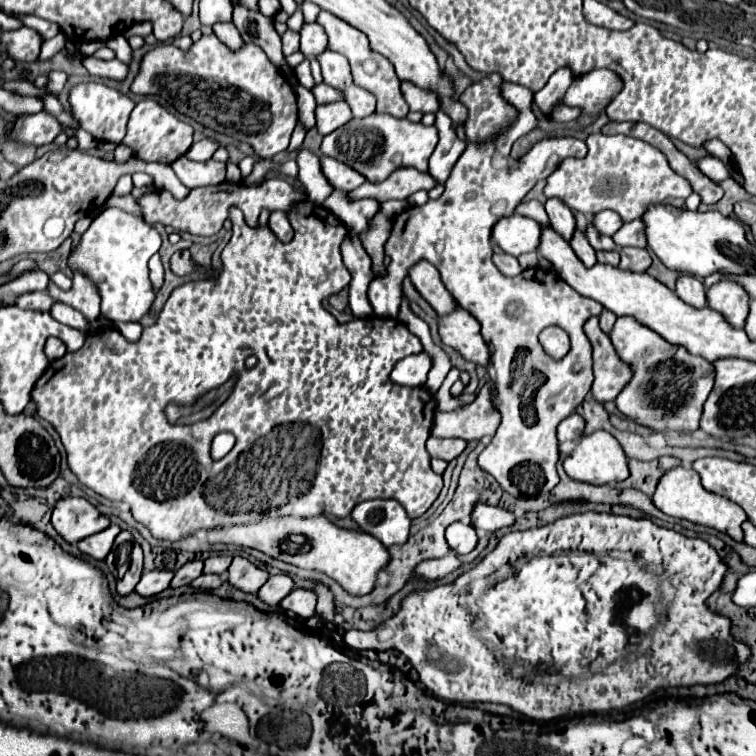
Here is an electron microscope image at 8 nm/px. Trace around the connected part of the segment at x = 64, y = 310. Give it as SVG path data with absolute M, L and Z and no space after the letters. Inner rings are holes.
M53 304L53 310L49 310L49 312L61 324L67 324L67 326L73 326L73 328L79 328L79 330L87 330L83 316L67 304Z

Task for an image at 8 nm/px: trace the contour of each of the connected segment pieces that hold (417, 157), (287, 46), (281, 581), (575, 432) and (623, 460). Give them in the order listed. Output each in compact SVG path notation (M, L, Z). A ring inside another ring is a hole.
M371 114L367 118L353 118L335 132L331 132L321 142L323 156L331 156L339 162L345 162L351 168L357 168L367 180L379 182L385 180L393 170L403 166L413 166L421 172L427 172L427 160L437 146L437 128L409 122L407 118L393 118L387 114ZM351 138L353 138L353 164L351 164Z
M287 30L283 36L283 54L293 54L299 50L299 32L293 32L293 30Z
M277 574L277 576L271 576L257 592L257 596L265 602L265 604L279 604L291 590L295 588L293 580L287 576L287 574Z
M573 412L571 416L567 416L559 428L557 428L557 438L559 442L567 442L567 440L577 440L583 436L583 430L585 430L585 420Z
M593 432L583 436L571 456L563 462L565 472L593 486L617 484L629 478L627 456L619 442L609 432Z

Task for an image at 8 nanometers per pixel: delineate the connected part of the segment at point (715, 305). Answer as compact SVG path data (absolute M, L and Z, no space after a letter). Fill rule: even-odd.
M723 280L723 284L715 284L707 290L707 306L723 314L733 328L743 328L749 314L749 296L739 284Z

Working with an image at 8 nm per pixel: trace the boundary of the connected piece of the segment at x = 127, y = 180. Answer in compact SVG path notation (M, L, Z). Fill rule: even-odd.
M125 174L125 176L119 178L119 182L117 182L117 186L115 186L115 194L117 194L117 196L127 196L127 194L131 194L133 188L135 188L135 186L133 186L131 176Z

